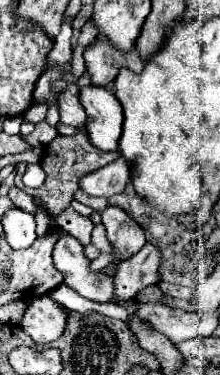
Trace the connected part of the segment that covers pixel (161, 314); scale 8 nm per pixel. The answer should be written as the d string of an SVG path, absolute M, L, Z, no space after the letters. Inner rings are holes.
M135 301L135 309L141 319L155 325L157 331L167 335L167 339L173 343L181 343L191 337L197 337L197 327L199 327L197 313L169 309L161 303L139 303L139 301Z

